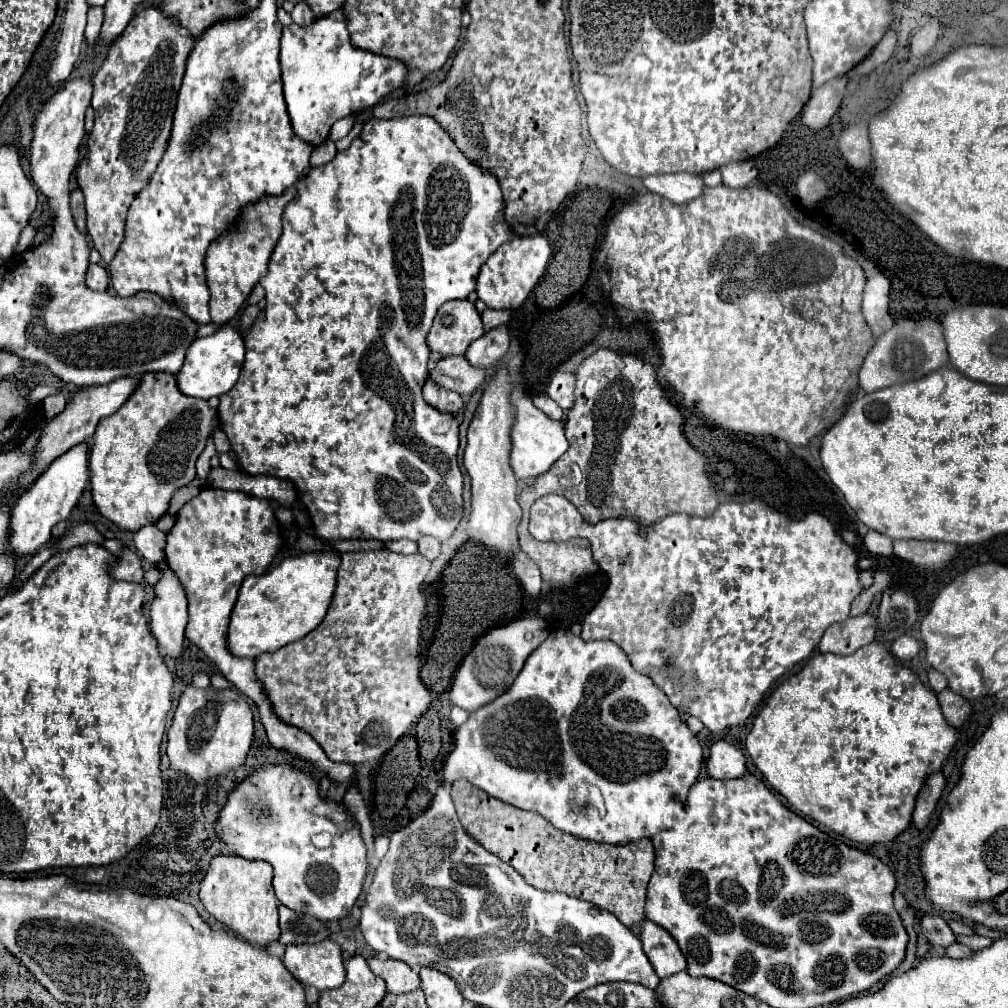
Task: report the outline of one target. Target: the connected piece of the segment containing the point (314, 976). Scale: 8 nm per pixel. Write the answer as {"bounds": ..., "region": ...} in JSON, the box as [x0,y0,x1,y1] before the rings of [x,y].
{"bounds":[282,939,346,991],"region":[[[330,939],[322,943],[288,945],[282,961],[302,985],[312,985],[320,991],[336,989],[346,981],[342,949]]]}

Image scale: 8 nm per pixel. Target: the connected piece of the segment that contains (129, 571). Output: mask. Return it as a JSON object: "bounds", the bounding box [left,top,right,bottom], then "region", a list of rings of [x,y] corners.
{"bounds":[112,549,144,583],"region":[[[124,549],[118,555],[118,567],[114,567],[112,573],[116,573],[118,579],[126,579],[126,581],[134,581],[134,583],[140,583],[144,579],[142,561],[132,549]]]}

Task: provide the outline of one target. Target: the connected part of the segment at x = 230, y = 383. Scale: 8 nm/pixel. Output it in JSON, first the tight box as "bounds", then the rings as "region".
{"bounds":[176,325,246,399],"region":[[[222,325],[220,331],[216,331],[214,335],[196,339],[192,343],[192,347],[188,347],[184,367],[176,375],[180,391],[184,395],[200,397],[200,399],[220,397],[220,395],[228,393],[238,381],[238,375],[240,375],[242,363],[244,363],[244,353],[246,353],[246,349],[244,349],[242,335],[230,325]]]}

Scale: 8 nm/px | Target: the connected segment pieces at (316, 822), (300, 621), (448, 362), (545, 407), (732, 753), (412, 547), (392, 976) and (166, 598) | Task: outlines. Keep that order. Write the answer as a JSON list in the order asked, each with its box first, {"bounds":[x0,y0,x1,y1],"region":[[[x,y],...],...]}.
[{"bounds":[216,765,366,921],"region":[[[268,765],[268,767],[262,767],[258,769],[252,777],[248,777],[246,781],[242,781],[238,785],[236,791],[232,791],[232,795],[228,797],[226,805],[222,807],[222,813],[220,813],[220,819],[218,819],[218,825],[216,825],[216,833],[222,837],[222,841],[234,849],[236,855],[244,857],[244,859],[262,859],[262,861],[268,861],[272,867],[274,867],[274,891],[276,891],[276,897],[282,905],[294,909],[294,911],[300,911],[304,915],[310,915],[310,917],[316,917],[320,921],[336,921],[336,919],[342,919],[342,917],[348,917],[358,895],[362,893],[362,885],[364,885],[364,879],[366,879],[366,847],[364,847],[364,841],[360,837],[360,831],[358,831],[358,825],[352,821],[352,817],[340,809],[336,803],[330,803],[330,801],[324,801],[320,799],[318,795],[318,783],[306,775],[306,773],[300,773],[288,765]]]},{"bounds":[226,553,336,659],"region":[[[302,553],[284,559],[264,575],[248,575],[242,581],[226,635],[228,651],[234,657],[254,659],[260,653],[276,651],[318,627],[332,601],[336,583],[336,553]]]},{"bounds":[430,357,484,395],"region":[[[442,357],[430,371],[436,385],[456,391],[460,395],[472,395],[484,383],[484,369],[472,367],[466,357]]]},{"bounds":[532,393,564,421],"region":[[[540,393],[540,395],[534,395],[532,397],[532,401],[536,403],[536,407],[538,409],[542,409],[550,419],[554,419],[554,421],[562,421],[562,415],[564,415],[564,411],[548,397],[548,395],[544,395],[544,393]]]},{"bounds":[708,741,746,779],"region":[[[716,741],[710,747],[708,773],[714,779],[734,779],[746,773],[746,757],[728,741]]]},{"bounds":[386,539,418,553],"region":[[[400,539],[400,541],[392,541],[392,543],[386,543],[386,547],[390,551],[396,551],[396,553],[418,553],[418,545],[410,539]]]},{"bounds":[370,959,420,993],"region":[[[370,959],[370,969],[374,975],[382,977],[386,981],[386,987],[390,993],[410,993],[420,987],[420,977],[418,973],[408,967],[408,963],[398,961],[398,959]]]},{"bounds":[150,563,188,661],"region":[[[160,563],[164,575],[156,583],[156,599],[150,607],[150,631],[156,637],[164,655],[172,661],[182,659],[186,625],[188,625],[188,601],[182,585],[176,581],[176,575]]]}]

